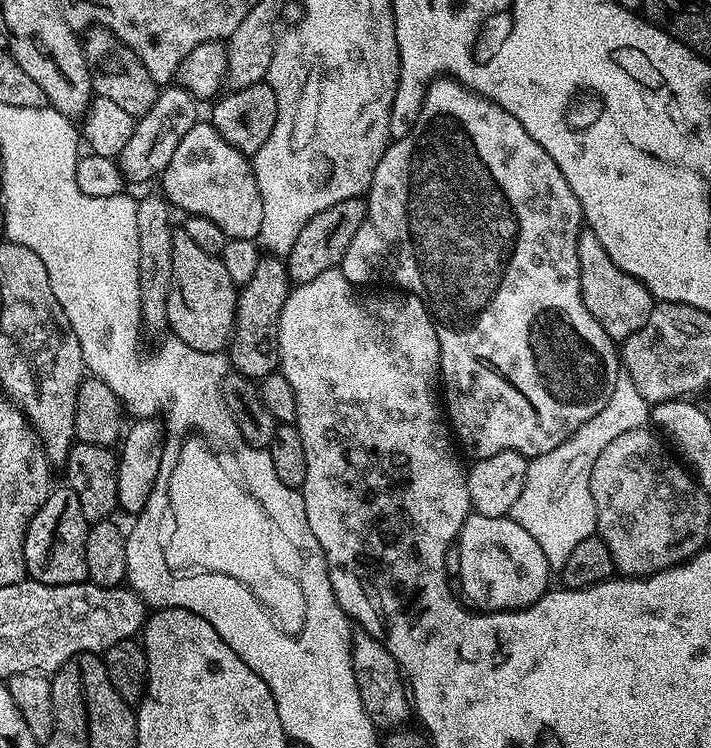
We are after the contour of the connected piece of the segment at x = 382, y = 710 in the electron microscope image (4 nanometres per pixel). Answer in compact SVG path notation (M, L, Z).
M357 627L352 633L352 665L354 666L354 682L358 682L358 698L362 698L362 710L370 718L370 722L377 730L395 730L403 728L413 719L412 698L408 691L404 673L396 664L396 659L374 638L366 629Z

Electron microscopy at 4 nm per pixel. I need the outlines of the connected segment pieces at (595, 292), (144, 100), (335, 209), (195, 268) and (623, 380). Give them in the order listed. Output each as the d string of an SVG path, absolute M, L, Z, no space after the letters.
M581 231L578 238L578 270L580 271L580 285L582 286L582 302L586 302L586 310L594 314L594 322L606 330L606 334L614 342L623 342L630 338L642 326L646 326L646 318L650 318L654 307L654 297L650 290L638 278L618 270L614 266L610 254L602 250L602 242L593 232Z
M99 26L90 28L85 33L82 43L93 93L117 103L126 114L136 119L149 113L150 107L157 101L160 86L151 78L138 56L112 32Z
M355 196L346 198L346 202L338 202L330 206L330 210L322 210L322 214L314 214L306 226L302 226L302 234L298 234L294 246L290 246L286 263L288 278L293 285L311 282L318 274L326 274L326 270L339 268L342 258L346 258L346 249L354 234L358 234L358 226L362 226L362 218L366 218L367 199Z
M183 230L172 233L173 246L173 274L170 294L166 302L166 314L168 315L168 328L171 335L177 336L186 346L194 346L194 350L203 352L224 352L228 347L228 341L232 339L232 327L236 325L236 298L238 285L230 278L226 266L217 254L206 254Z
M621 374L616 379L616 385L610 394L610 402L606 402L606 406L602 406L602 410L598 410L598 414L594 414L594 418L590 418L590 422L578 426L578 430L574 434L570 434L570 438L566 438L566 442L562 442L562 446L554 446L554 450L535 457L529 463L526 482L522 486L522 494L518 494L518 502L514 502L510 515L518 522L518 526L522 526L522 530L529 532L530 538L534 538L534 542L538 542L538 546L542 546L542 554L546 554L549 569L564 568L566 558L570 558L574 546L578 546L578 542L582 542L582 538L590 538L595 533L596 511L594 510L594 498L590 494L590 470L594 470L594 462L598 458L598 454L602 454L604 447L609 442L614 442L614 438L618 438L618 434L626 434L626 430L647 425L649 420L650 405L648 400L642 398L642 394L638 394L638 386L634 386L634 382L627 374Z

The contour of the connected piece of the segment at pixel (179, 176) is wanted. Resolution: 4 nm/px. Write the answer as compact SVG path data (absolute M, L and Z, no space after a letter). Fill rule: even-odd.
M198 122L188 131L186 138L178 142L178 150L174 150L170 166L166 166L162 183L162 195L173 209L181 208L181 213L189 216L210 218L210 222L214 222L214 226L218 226L218 230L222 230L229 240L256 240L259 237L264 211L262 194L258 194L258 182L252 173L251 159L243 152L234 150L234 146L230 146L230 142L226 142L226 138L222 138L222 134L218 134L218 130L210 122Z

